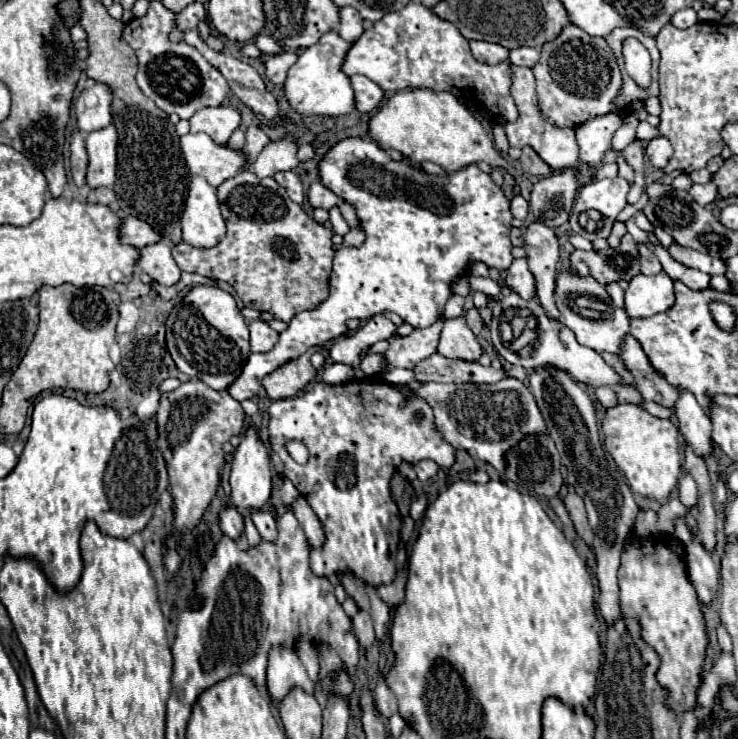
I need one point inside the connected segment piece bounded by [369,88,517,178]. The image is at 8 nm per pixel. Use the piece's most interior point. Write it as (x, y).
(421, 124)

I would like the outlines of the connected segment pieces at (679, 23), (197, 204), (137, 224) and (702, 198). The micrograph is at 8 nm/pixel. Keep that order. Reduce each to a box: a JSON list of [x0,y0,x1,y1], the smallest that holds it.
[[671,8,697,28],[181,176,225,248],[119,216,161,250],[689,180,717,206]]

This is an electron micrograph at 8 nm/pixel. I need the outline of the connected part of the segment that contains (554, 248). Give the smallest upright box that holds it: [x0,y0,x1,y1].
[525,224,559,320]

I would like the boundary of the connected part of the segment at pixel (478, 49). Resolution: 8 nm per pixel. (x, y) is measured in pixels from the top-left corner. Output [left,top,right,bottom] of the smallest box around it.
[471,40,509,64]

